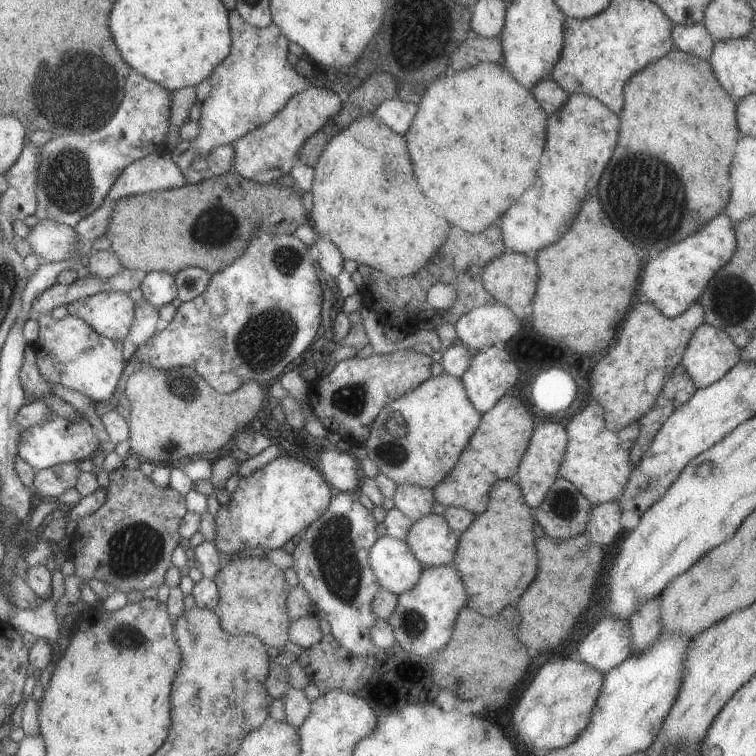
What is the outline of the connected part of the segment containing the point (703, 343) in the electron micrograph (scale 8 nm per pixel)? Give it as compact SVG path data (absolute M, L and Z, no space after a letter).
M701 324L689 340L682 364L698 389L714 384L741 362L741 348L721 328Z

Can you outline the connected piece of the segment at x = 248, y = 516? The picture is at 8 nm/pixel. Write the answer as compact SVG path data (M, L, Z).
M279 456L246 477L241 477L239 487L231 501L221 506L217 524L217 549L224 555L233 555L246 548L280 548L298 532L320 519L332 500L332 490L319 469L292 456Z

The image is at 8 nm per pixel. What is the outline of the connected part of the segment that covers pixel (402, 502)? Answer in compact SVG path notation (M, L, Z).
M399 485L392 499L395 507L413 521L432 514L436 501L433 489L418 485Z

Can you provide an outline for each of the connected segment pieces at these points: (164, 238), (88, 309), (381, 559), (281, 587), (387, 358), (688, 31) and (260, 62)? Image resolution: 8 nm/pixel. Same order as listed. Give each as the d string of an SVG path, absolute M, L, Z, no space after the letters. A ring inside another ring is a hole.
M232 170L211 175L193 185L186 183L177 189L120 199L112 211L106 235L111 240L111 251L126 269L175 275L186 267L200 267L213 275L244 254L258 229L273 235L292 235L298 226L309 224L309 212L304 208L302 199L301 192L295 187L285 186L279 181L270 184L254 182Z
M101 292L67 304L67 312L85 320L98 334L124 341L135 317L135 304L127 292Z
M388 535L372 545L369 561L382 588L397 595L412 590L424 568L406 541Z
M264 557L234 558L230 564L223 565L215 578L219 588L220 600L216 608L222 628L232 636L257 636L267 647L274 646L280 650L289 642L289 628L291 619L287 607L287 598L291 586L285 577L285 572L274 565L270 559Z
M400 349L385 355L373 354L366 359L353 357L341 360L328 376L316 378L308 387L310 407L328 432L340 434L345 447L365 446L380 410L432 377L432 363L430 355L414 349Z
M703 22L686 26L673 24L671 35L676 49L707 61L710 60L715 40Z
M236 10L229 11L229 23L232 35L229 55L205 81L195 86L197 100L202 103L201 117L196 121L200 125L199 133L189 142L188 148L182 154L173 154L173 159L182 172L192 167L196 157L206 158L216 147L232 145L235 140L246 136L250 131L264 126L286 106L291 96L311 87L310 81L298 74L288 61L289 40L278 25L272 23L264 28L256 28L248 24Z

